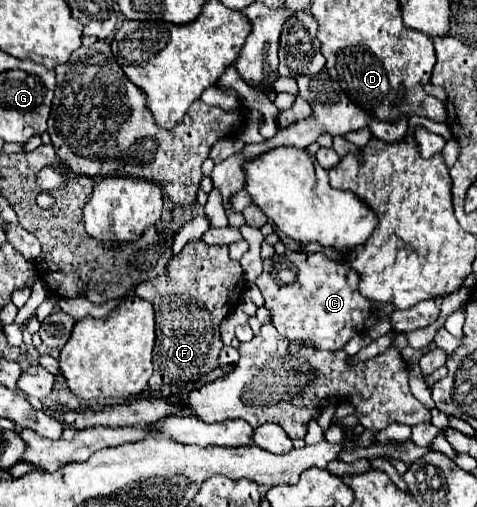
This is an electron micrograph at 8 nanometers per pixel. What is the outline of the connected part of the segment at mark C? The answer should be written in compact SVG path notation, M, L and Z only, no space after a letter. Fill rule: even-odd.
M284 253L284 255L272 255L264 259L264 271L260 277L256 277L256 285L260 287L266 303L264 307L272 313L274 327L286 335L290 341L300 341L304 345L314 345L316 349L326 351L338 351L342 349L352 337L364 333L364 321L372 313L372 303L360 295L358 291L358 273L344 263L328 259L324 253ZM296 267L296 277L292 283L282 283L276 277L276 269L288 269Z

